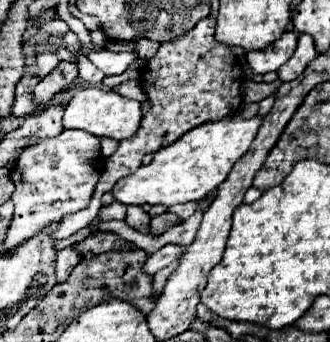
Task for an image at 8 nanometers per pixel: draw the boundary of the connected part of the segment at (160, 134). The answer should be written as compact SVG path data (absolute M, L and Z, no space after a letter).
M202 18L194 26L194 30L178 36L178 40L160 44L158 52L144 64L140 72L140 82L150 102L148 112L144 114L138 132L132 138L120 140L116 152L106 158L106 166L100 174L90 206L70 216L64 216L58 222L58 230L52 232L56 240L68 238L88 226L92 220L96 220L102 194L112 190L120 178L136 172L136 168L142 164L144 154L154 154L156 150L176 142L182 134L200 126L202 122L220 120L238 112L242 104L242 70L228 46L214 40L214 28L214 18Z

